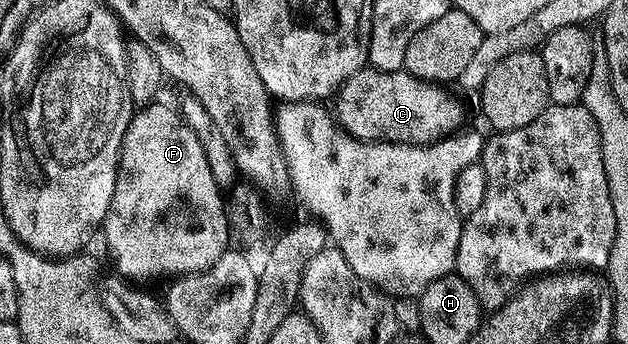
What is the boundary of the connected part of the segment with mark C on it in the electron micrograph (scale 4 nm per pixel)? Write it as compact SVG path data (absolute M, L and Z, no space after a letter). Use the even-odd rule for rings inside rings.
M365 69L346 80L334 96L334 119L341 131L353 139L370 143L414 143L427 145L459 130L464 109L448 98L443 86L424 83L407 71Z

